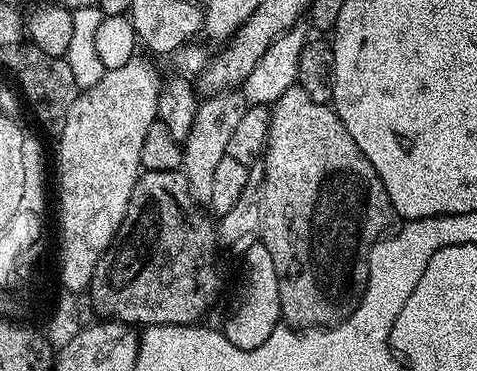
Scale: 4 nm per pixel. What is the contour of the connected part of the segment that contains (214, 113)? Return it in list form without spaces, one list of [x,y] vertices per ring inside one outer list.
[[[226,90],[218,92],[216,96],[205,96],[198,103],[195,122],[191,124],[191,134],[183,141],[181,150],[183,162],[180,171],[185,173],[191,194],[202,206],[209,203],[215,166],[219,166],[219,162],[226,156],[227,142],[231,139],[239,118],[243,118],[246,107],[242,93],[237,90]]]

